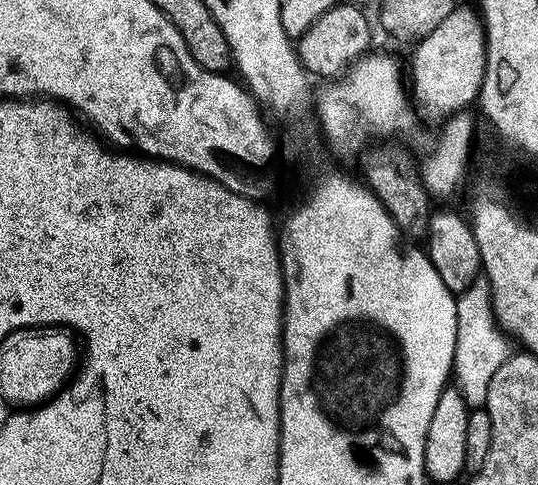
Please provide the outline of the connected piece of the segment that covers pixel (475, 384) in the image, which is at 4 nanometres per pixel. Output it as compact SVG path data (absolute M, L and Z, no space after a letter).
M473 282L471 288L456 295L456 299L457 331L451 374L465 403L471 408L481 408L487 400L487 388L491 388L491 376L495 376L495 372L499 372L499 368L503 368L503 364L509 359L511 339L493 315L493 301L489 295L488 282Z

